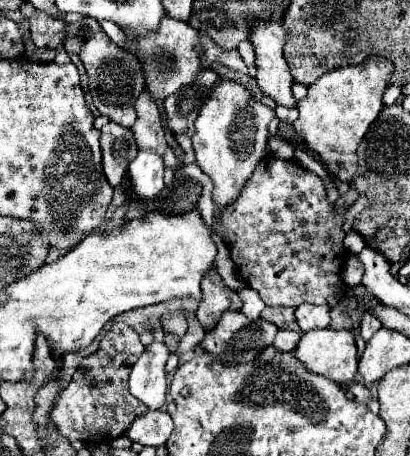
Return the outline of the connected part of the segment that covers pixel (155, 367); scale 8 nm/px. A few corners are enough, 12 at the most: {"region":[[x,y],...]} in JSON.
{"region":[[153,342],[137,360],[129,388],[149,410],[165,406],[169,350]]}

